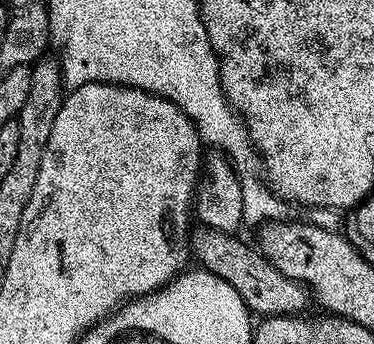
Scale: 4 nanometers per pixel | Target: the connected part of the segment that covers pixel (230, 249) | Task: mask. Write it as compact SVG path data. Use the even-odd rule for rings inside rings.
M206 227L192 228L189 234L189 244L196 261L202 268L208 269L211 273L216 273L221 279L225 279L225 283L229 283L235 291L247 304L247 308L252 314L264 317L293 317L303 315L308 312L307 297L309 301L309 290L307 286L302 285L300 281L289 279L289 275L281 275L281 271L277 271L277 267L273 267L273 263L263 256L262 252L254 244L246 245L242 241L242 236L234 233L222 233L216 229Z

